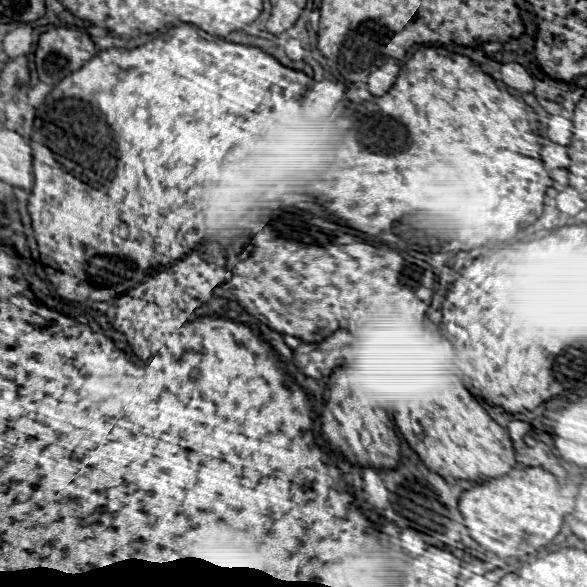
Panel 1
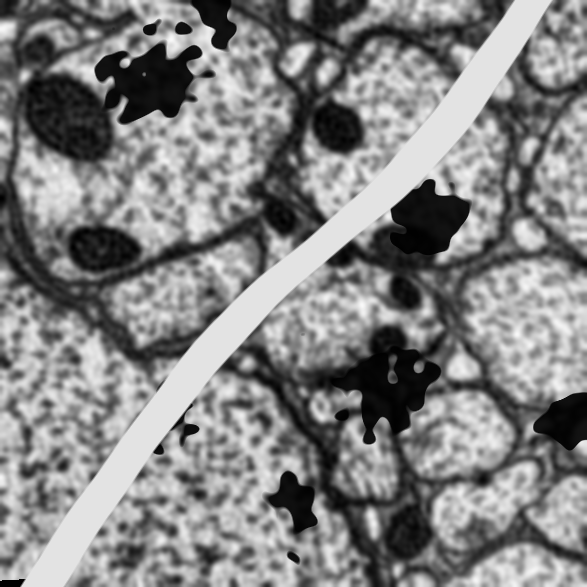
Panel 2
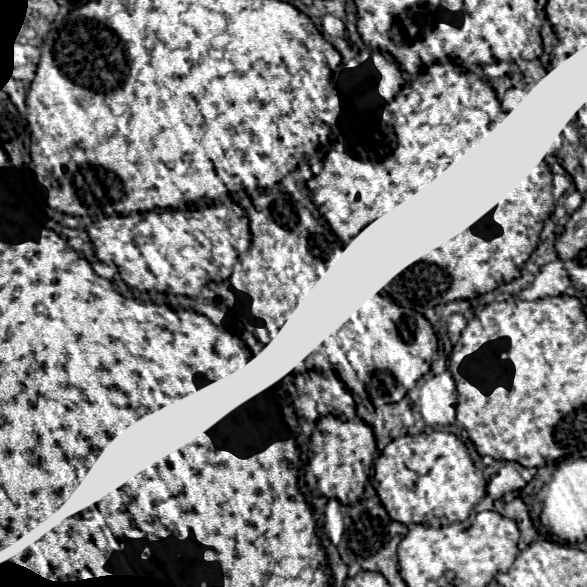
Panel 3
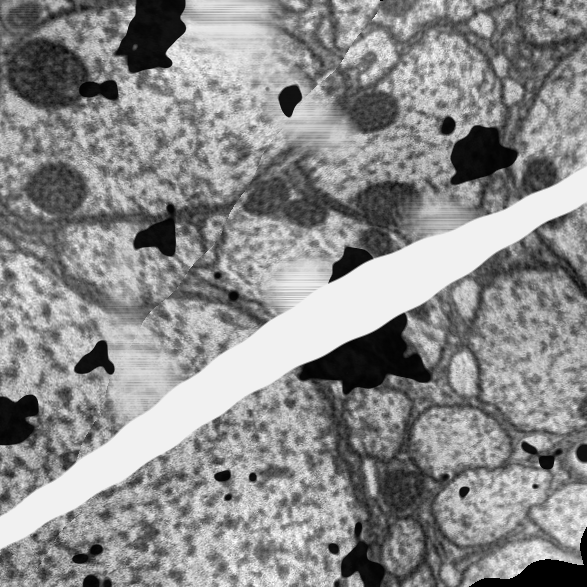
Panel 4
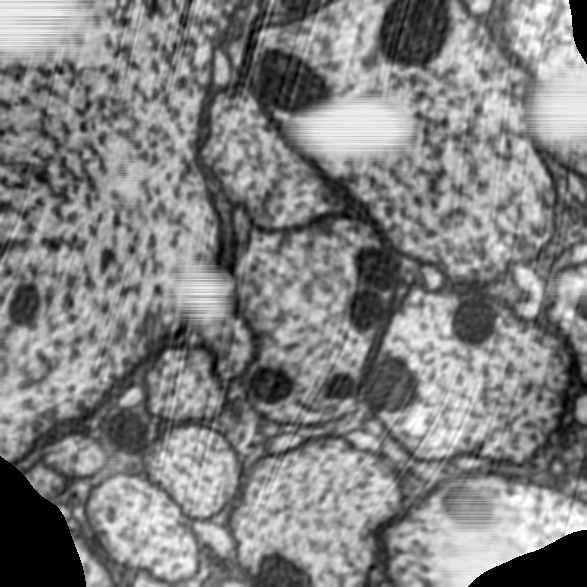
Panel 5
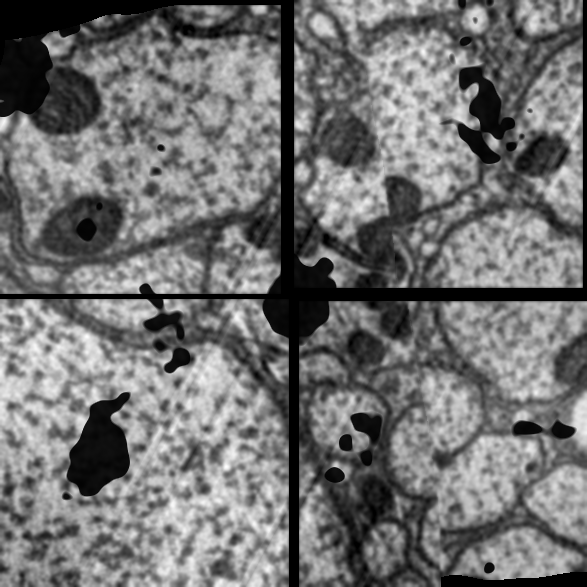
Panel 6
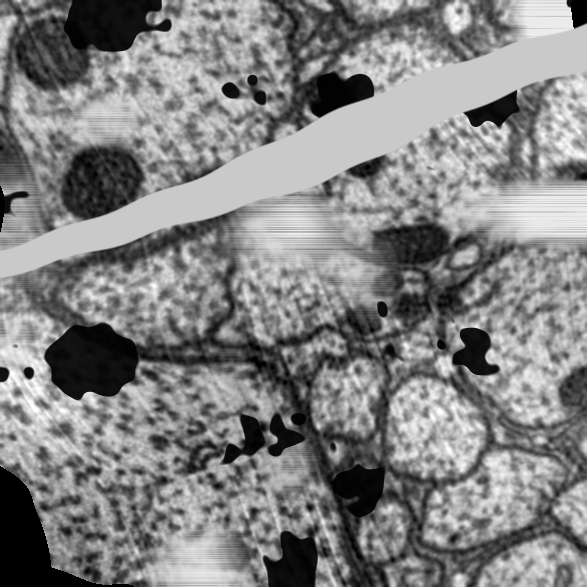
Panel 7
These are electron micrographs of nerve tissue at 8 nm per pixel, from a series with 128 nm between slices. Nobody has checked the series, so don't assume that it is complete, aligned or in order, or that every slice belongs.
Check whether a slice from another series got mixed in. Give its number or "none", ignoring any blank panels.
none

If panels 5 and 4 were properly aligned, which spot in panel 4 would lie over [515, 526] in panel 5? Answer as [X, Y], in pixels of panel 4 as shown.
[563, 131]

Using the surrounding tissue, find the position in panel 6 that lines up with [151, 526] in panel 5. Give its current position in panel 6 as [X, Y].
[482, 481]

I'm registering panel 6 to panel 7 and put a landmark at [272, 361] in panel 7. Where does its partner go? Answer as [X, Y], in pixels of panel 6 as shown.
[250, 350]

